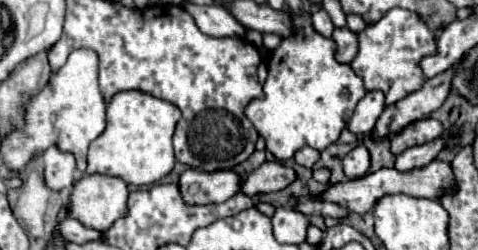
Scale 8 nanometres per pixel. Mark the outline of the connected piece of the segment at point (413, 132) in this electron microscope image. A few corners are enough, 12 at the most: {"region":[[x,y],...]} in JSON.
{"region":[[437,119],[413,121],[389,139],[391,153],[399,155],[413,145],[443,135]]}

